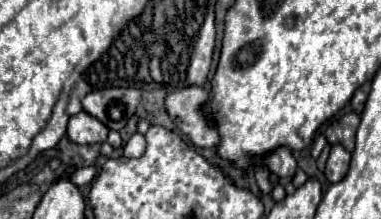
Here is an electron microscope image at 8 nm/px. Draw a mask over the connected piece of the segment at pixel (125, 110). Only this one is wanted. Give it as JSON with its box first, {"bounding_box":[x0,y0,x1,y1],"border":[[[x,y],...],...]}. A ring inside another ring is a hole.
{"bounding_box":[83,88,141,130],"border":[[[107,88],[89,92],[83,98],[83,110],[103,122],[109,130],[121,130],[135,114],[141,102],[137,88]]]}

